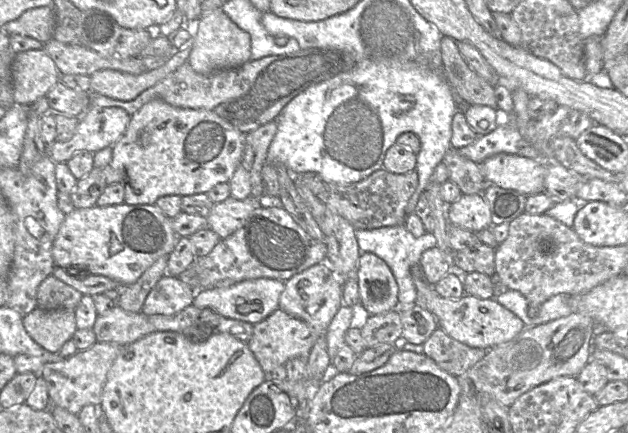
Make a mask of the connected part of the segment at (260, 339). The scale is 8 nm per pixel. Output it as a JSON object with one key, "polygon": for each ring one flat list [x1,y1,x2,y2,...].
{"polygon":[[278,307,264,320,254,325,252,336,247,342,247,345,260,364,262,370,265,372,267,379,267,375,269,375,275,368,281,365,284,366,284,364,292,358,306,357,307,360,315,340,316,335,306,322,289,315]]}

